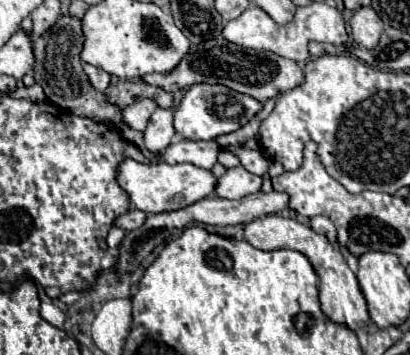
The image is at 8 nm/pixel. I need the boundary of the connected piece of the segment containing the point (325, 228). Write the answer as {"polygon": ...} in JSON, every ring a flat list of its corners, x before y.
{"polygon":[[313,217,313,219,309,221,309,227,311,227,315,233,327,235,331,243,337,241,337,229,335,229,335,225,333,225,327,217]]}

